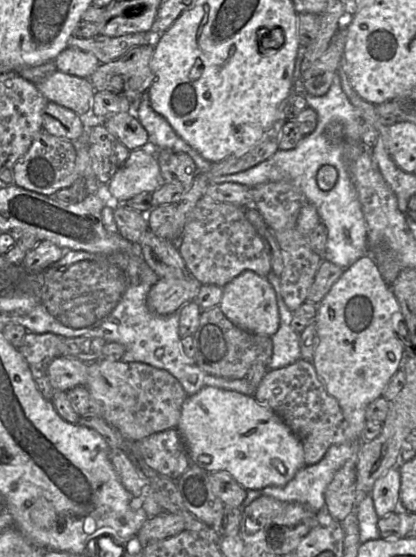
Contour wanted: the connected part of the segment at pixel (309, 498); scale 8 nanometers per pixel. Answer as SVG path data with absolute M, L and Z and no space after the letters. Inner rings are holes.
M351 443L334 444L328 448L324 457L316 464L305 465L283 487L269 486L259 490L247 490L247 495L243 503L239 506L240 513L256 498L260 496L270 496L284 502L295 502L302 504L306 509L317 513L325 509L325 490L332 482L336 473L352 457L353 446Z

